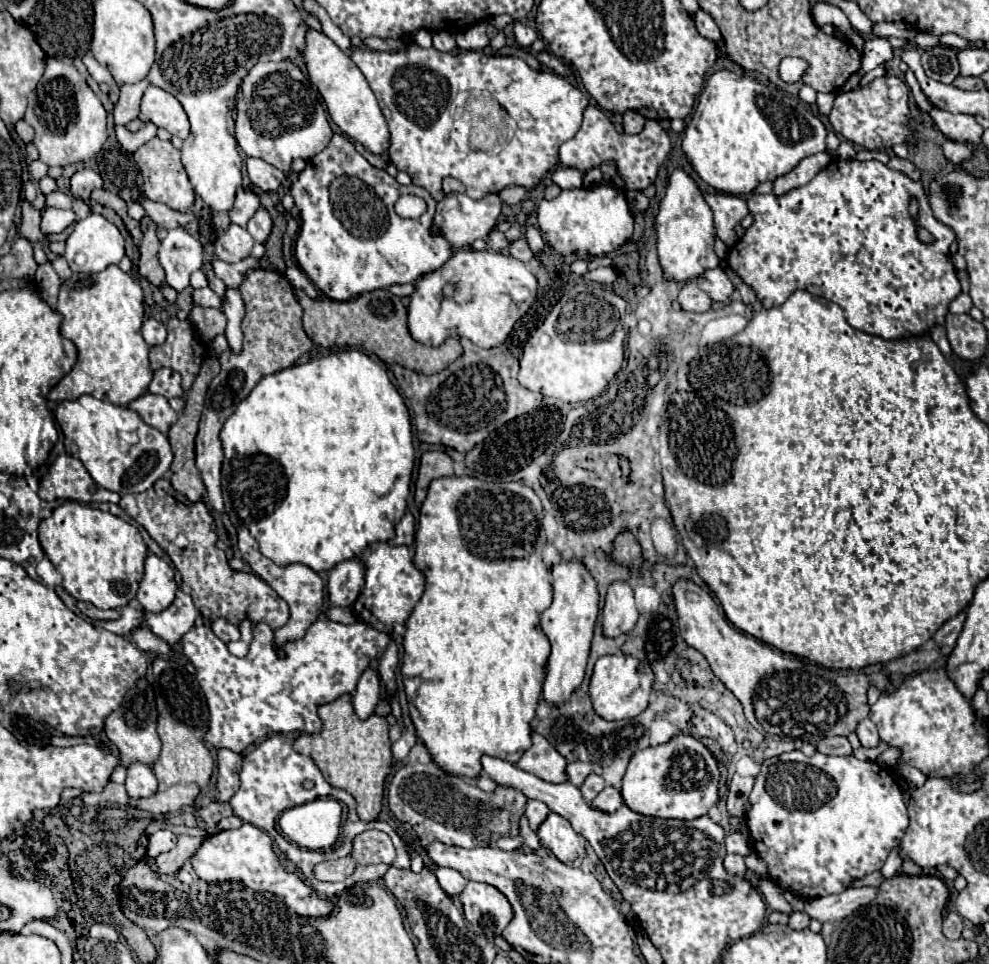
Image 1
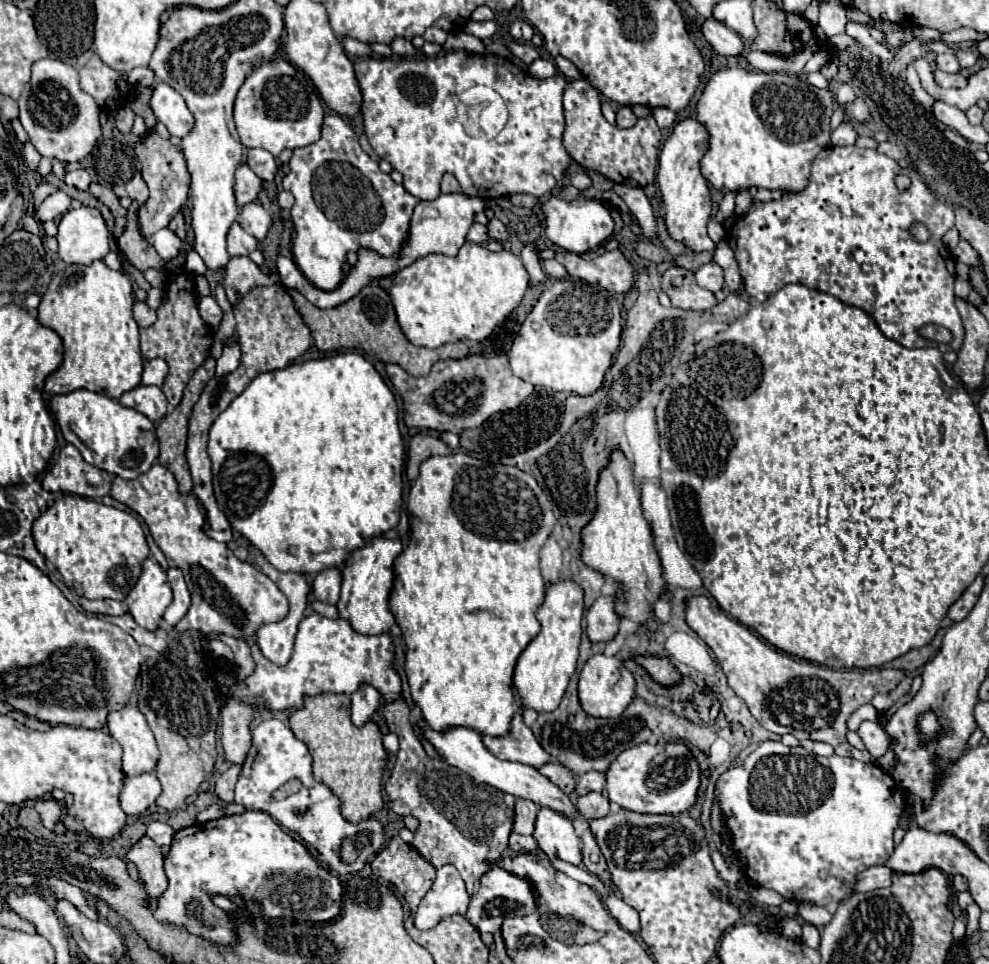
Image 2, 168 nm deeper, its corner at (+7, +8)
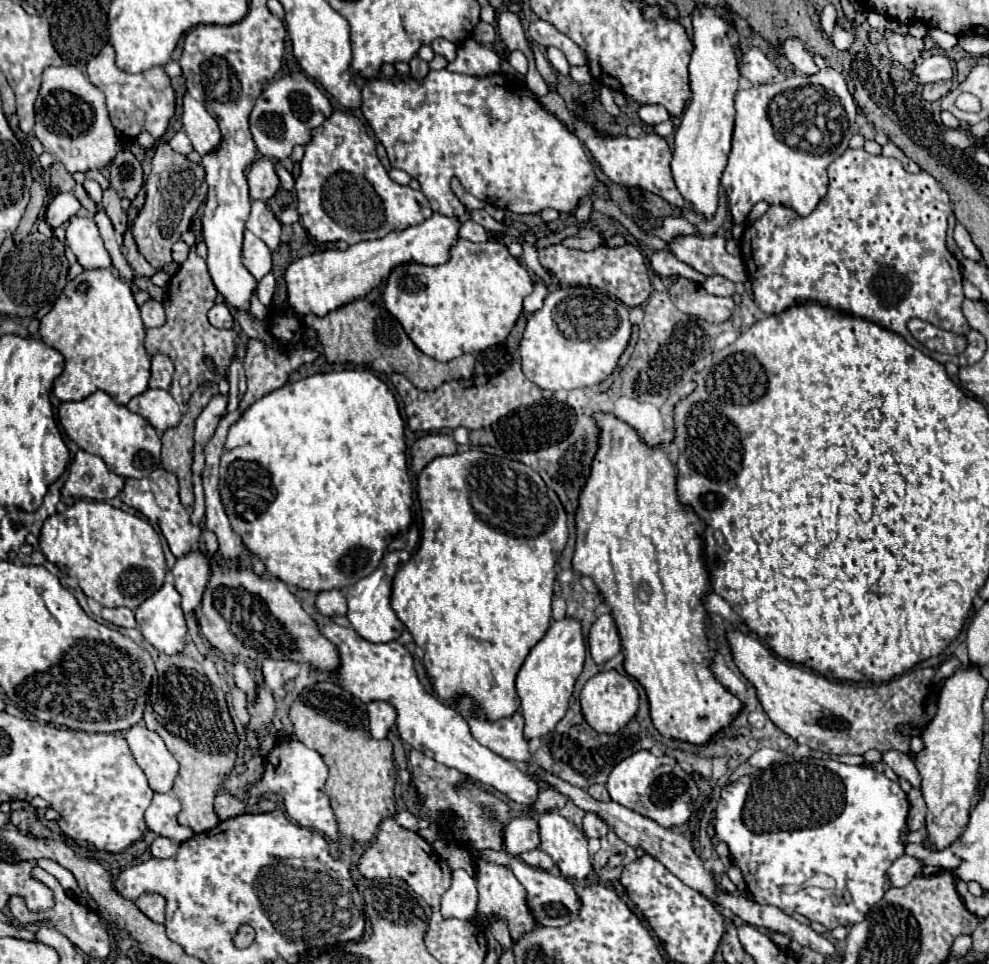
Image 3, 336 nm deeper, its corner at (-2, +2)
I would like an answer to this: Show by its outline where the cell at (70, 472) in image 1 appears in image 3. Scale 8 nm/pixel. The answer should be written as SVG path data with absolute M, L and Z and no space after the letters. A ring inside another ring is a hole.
M81 449L75 453L69 465L69 477L63 485L65 493L93 501L107 501L117 497L121 489L123 477L109 471L99 457ZM103 483L107 485L105 489L101 489Z

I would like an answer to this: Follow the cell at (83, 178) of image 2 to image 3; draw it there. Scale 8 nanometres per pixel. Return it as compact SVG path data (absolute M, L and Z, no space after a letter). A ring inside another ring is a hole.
M85 179L83 187L85 187L87 195L89 195L95 203L101 203L101 193L103 193L103 189L101 189L101 185L99 185L97 181L93 181L93 179Z

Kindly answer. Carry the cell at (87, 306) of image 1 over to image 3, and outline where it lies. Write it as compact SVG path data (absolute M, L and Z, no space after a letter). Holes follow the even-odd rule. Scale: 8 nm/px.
M109 269L83 271L73 281L69 281L53 309L41 319L39 333L47 345L55 347L65 357L65 371L53 383L53 395L59 401L81 401L99 389L111 395L119 405L127 405L133 397L147 391L151 361L143 347L145 327L139 317L139 307L135 303L131 285L127 281L115 279Z

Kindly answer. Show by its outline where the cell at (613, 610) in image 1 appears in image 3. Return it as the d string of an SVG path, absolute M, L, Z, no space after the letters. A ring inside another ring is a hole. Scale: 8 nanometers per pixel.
M611 613L597 617L589 631L589 651L595 663L605 663L621 651L621 637L617 633Z

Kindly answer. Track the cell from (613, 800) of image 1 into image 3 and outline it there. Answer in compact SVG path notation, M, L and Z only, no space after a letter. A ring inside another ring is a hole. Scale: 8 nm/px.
M585 813L583 817L583 831L587 837L605 837L609 831L609 825L595 813Z

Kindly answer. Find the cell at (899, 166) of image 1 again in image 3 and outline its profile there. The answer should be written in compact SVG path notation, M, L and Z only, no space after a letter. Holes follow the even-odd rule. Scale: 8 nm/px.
M887 143L887 145L883 147L883 155L885 155L885 157L895 157L895 159L899 159L905 169L907 169L909 163L911 163L911 161L905 157L905 153L903 153L897 145L893 145L893 143Z

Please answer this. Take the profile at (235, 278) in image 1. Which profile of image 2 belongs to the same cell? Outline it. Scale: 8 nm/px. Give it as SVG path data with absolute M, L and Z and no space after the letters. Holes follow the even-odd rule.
M232 257L224 269L224 289L232 305L236 305L250 289L256 286L281 285L278 274L265 275L248 257Z

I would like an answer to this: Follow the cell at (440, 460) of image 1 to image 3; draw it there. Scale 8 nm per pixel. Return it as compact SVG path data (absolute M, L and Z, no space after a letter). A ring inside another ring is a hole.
M427 435L413 443L411 447L411 469L415 475L419 475L431 459L441 455L453 455L457 453L457 443L451 435Z

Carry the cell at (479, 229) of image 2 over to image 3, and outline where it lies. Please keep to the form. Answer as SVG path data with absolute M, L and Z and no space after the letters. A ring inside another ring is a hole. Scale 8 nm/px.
M465 221L463 227L461 227L461 231L459 231L459 235L463 239L473 241L473 243L485 243L485 241L489 241L489 233L479 223L475 223L475 221Z

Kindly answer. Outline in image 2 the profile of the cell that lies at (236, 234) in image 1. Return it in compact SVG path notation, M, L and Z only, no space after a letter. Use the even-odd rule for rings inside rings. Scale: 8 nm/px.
M234 223L230 227L230 233L228 233L228 253L232 257L246 257L256 247L258 247L258 241L252 235L248 235L238 223Z

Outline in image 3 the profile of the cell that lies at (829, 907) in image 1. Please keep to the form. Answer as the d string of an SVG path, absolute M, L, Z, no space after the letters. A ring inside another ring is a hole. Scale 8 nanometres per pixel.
M909 855L899 857L889 869L887 869L887 879L891 887L905 887L917 873L921 873L921 863L917 859L911 859Z

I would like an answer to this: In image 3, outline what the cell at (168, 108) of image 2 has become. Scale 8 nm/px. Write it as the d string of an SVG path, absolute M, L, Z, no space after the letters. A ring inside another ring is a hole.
M189 93L183 95L181 125L183 125L183 131L187 133L187 137L191 139L193 149L199 155L207 155L219 145L221 133L219 133L215 117L211 117L207 113L207 109L203 107L203 103L195 101Z

